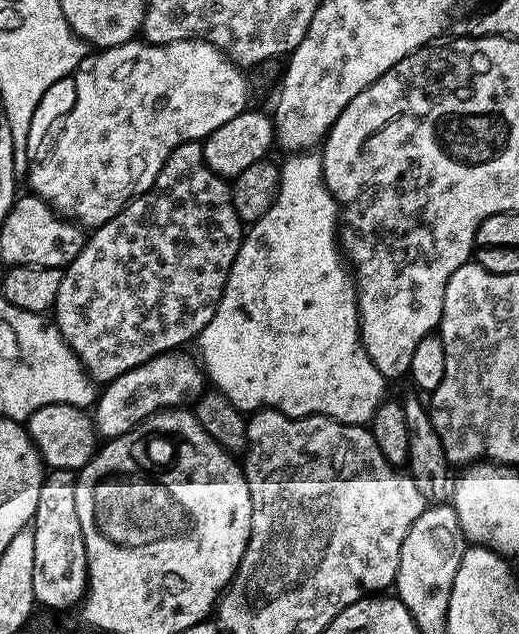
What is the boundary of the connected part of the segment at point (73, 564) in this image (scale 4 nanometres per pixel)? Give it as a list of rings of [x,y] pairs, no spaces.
[[[49,470],[44,484],[38,493],[38,509],[34,513],[31,526],[34,529],[34,597],[41,608],[53,607],[60,611],[63,607],[72,607],[83,600],[88,590],[88,562],[82,537],[82,525],[78,525],[78,505],[74,505],[76,492],[75,471]]]

